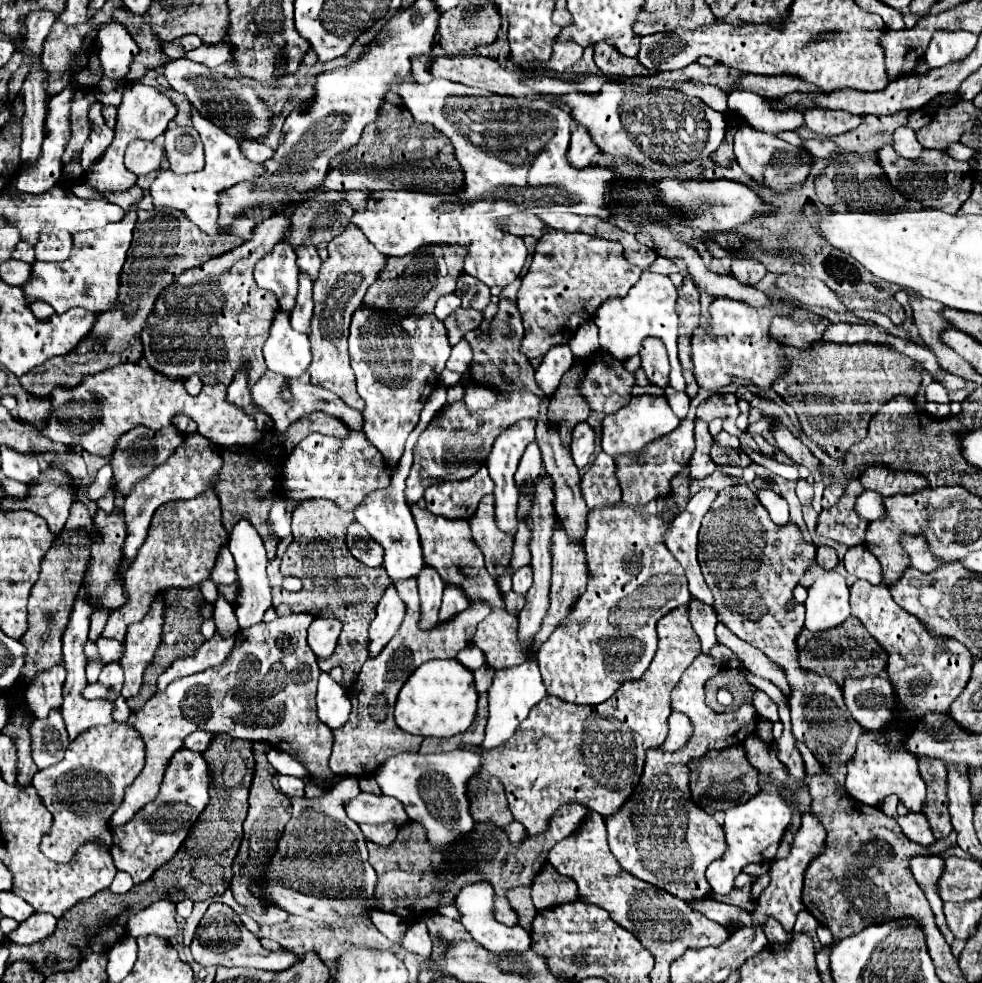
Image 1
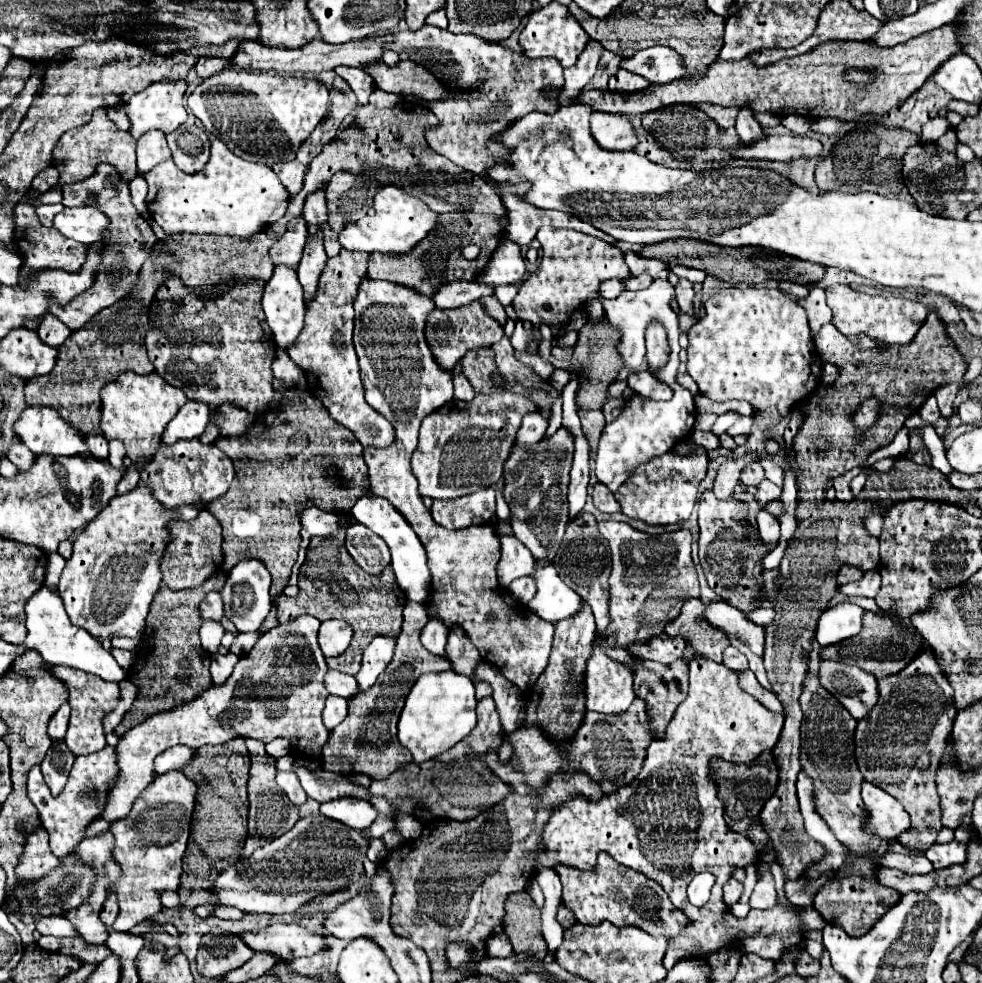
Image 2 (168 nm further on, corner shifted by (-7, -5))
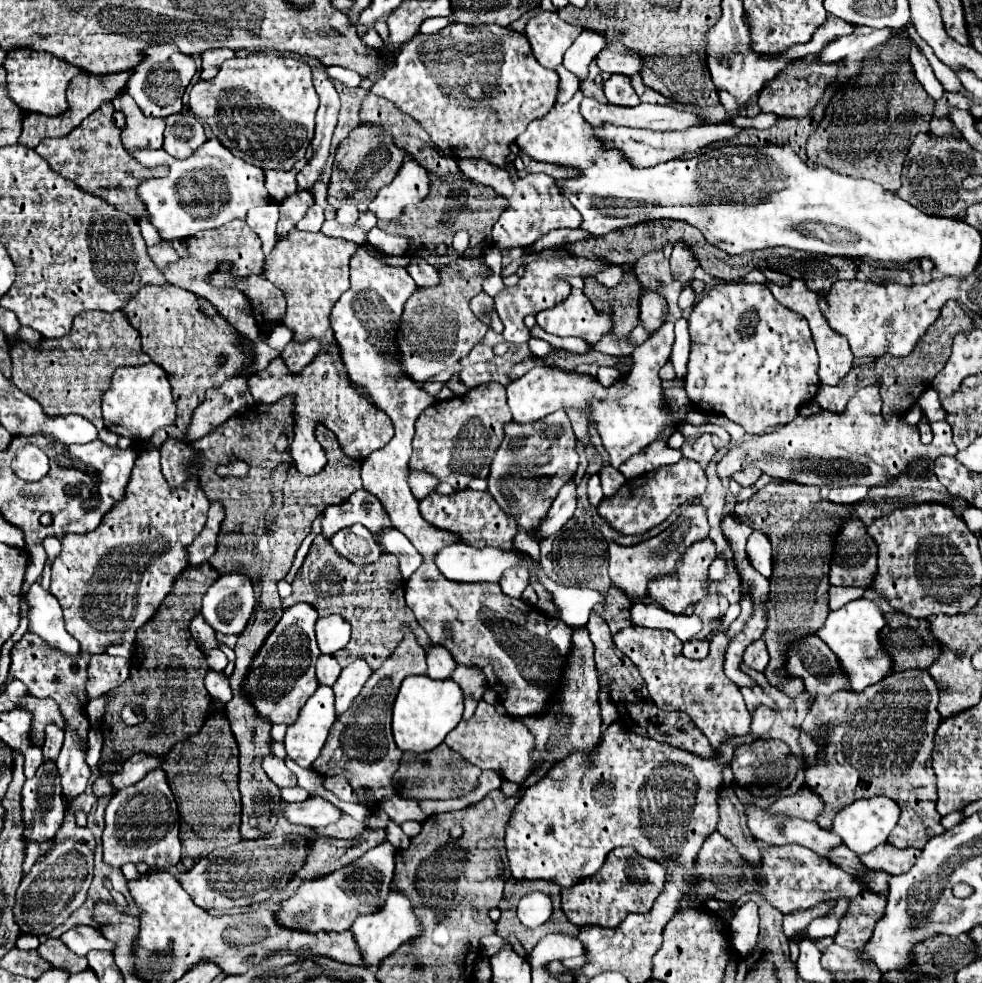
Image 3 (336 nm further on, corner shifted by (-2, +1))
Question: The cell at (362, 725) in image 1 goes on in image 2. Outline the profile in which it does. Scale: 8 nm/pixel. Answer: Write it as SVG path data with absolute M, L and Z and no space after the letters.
M407 601L403 607L403 629L397 637L393 661L387 665L385 673L379 675L373 687L357 693L349 699L349 715L339 723L329 737L329 743L323 747L321 767L327 771L337 771L341 775L351 773L369 773L375 779L385 779L397 767L411 763L411 753L397 739L397 721L415 681L429 671L447 671L451 669L451 661L447 657L431 655L419 641L419 631L427 623L429 615L423 603Z

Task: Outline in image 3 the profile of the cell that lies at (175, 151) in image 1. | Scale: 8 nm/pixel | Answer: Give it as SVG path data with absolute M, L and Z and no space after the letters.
M176 113L166 117L166 131L164 131L164 149L176 157L186 159L190 157L202 143L206 141L204 127L198 117L192 113Z

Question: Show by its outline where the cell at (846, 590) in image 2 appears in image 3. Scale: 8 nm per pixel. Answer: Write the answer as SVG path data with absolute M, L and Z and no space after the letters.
M830 587L828 595L830 595L830 609L836 611L840 609L842 605L854 601L854 599L860 599L862 597L862 589L858 587Z

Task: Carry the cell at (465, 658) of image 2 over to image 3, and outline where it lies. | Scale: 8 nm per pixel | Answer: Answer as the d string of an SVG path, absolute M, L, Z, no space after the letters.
M464 665L456 667L452 679L460 685L460 689L464 693L464 715L462 715L462 719L468 721L474 715L474 709L476 709L480 697L488 689L486 679L484 679L480 669L470 669L470 667L464 667Z

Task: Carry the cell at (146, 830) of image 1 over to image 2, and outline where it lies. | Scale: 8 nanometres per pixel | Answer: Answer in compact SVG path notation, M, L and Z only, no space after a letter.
M181 771L157 775L151 789L135 801L131 813L111 823L111 833L115 835L113 857L123 867L123 877L111 887L119 899L119 917L113 923L115 931L129 931L135 923L157 915L161 911L159 891L179 889L181 859L187 849L195 797L197 783Z

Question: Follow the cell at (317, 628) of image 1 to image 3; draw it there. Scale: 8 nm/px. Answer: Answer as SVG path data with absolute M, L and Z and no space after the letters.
M340 615L320 617L316 623L316 637L320 651L326 655L334 655L350 641L350 623Z

